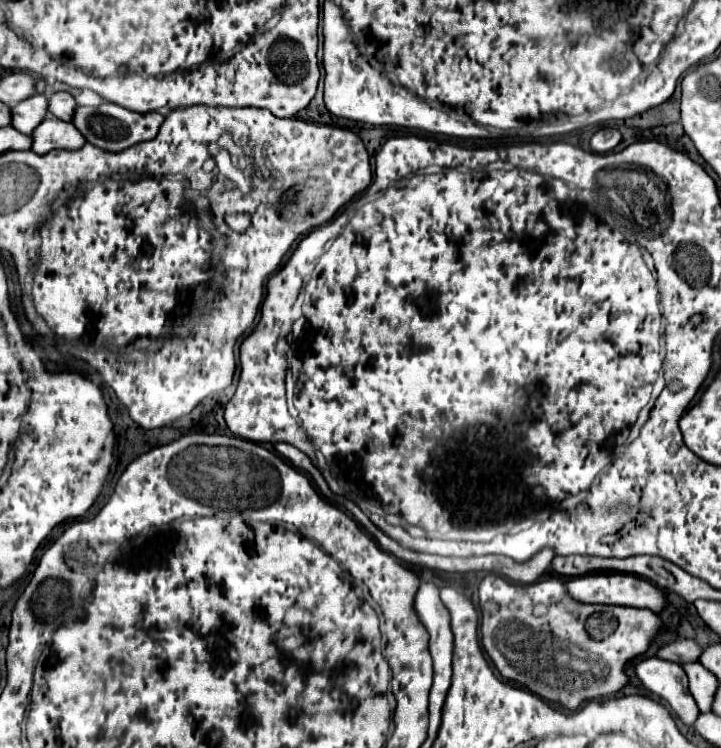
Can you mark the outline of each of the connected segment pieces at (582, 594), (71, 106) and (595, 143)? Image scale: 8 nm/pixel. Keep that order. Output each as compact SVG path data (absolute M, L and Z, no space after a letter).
M597 573L597 575L581 575L567 581L569 593L577 601L585 603L605 603L605 605L627 605L627 607L645 607L655 613L661 613L665 609L665 595L663 591L653 585L651 581L645 581L643 577L631 575L631 573Z
M61 91L61 93L55 93L53 97L49 97L49 113L61 121L71 121L75 109L77 109L77 101L69 93Z
M603 127L591 137L591 149L595 153L607 153L621 141L621 133L613 127Z

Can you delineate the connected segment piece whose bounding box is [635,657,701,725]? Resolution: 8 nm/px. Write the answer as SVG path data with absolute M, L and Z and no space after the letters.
M649 657L649 659L643 659L635 667L635 671L641 683L651 693L665 699L685 725L693 725L697 721L701 711L697 709L697 703L693 701L687 689L687 675L681 665L659 657Z

